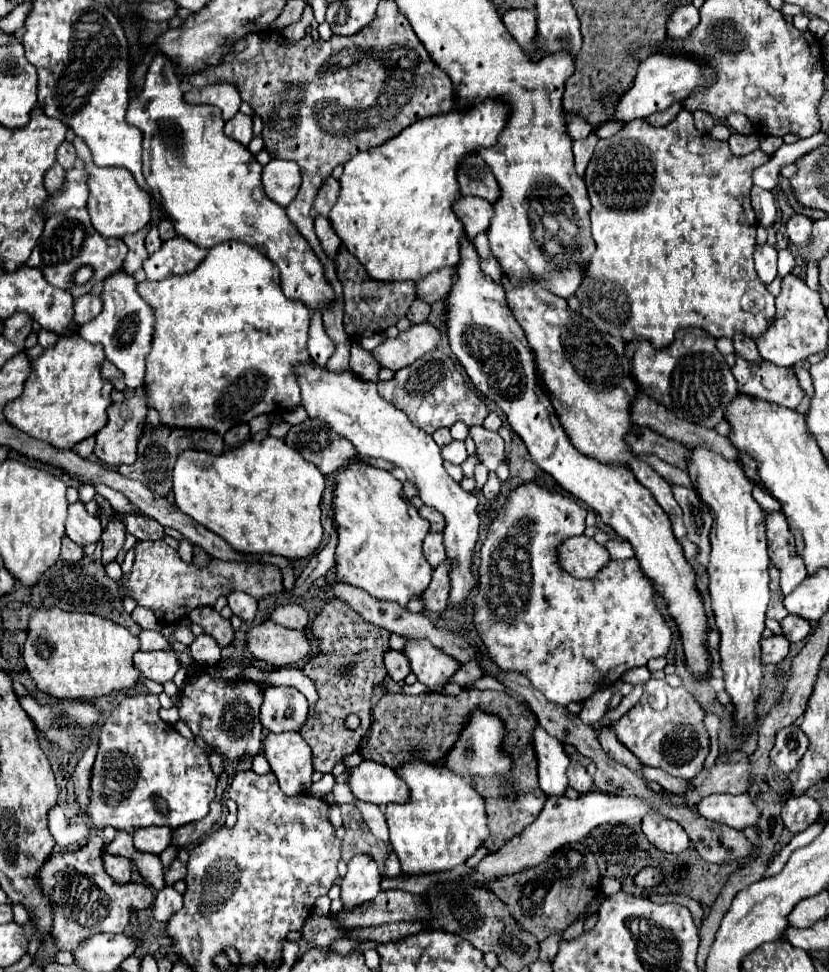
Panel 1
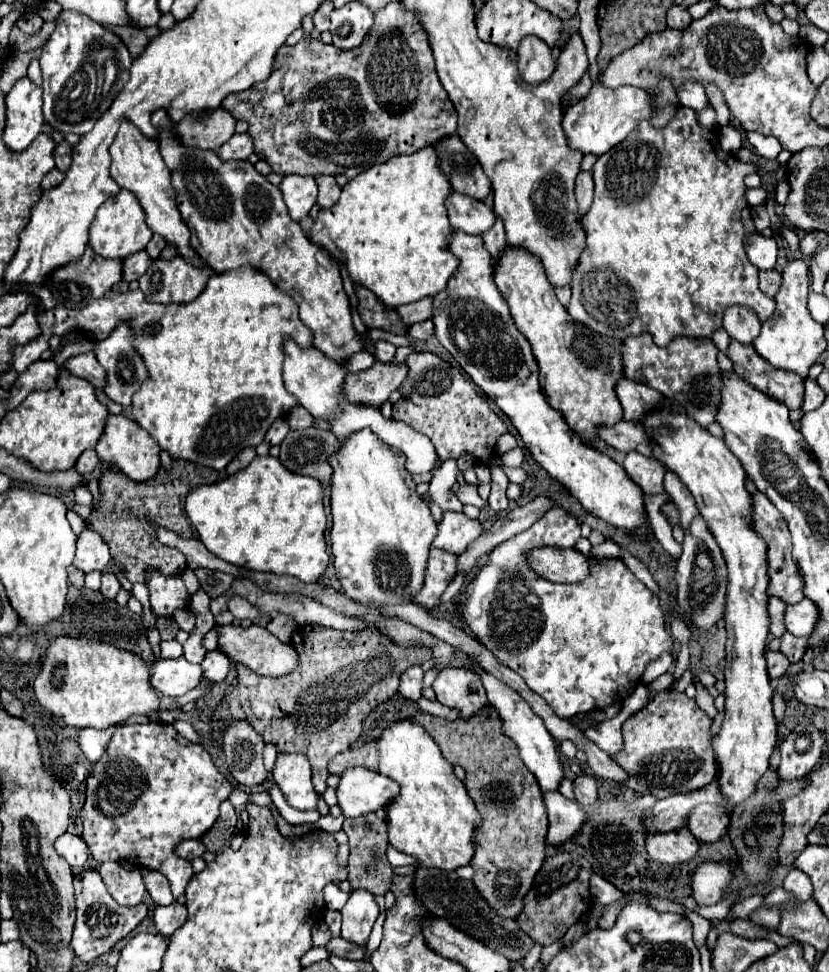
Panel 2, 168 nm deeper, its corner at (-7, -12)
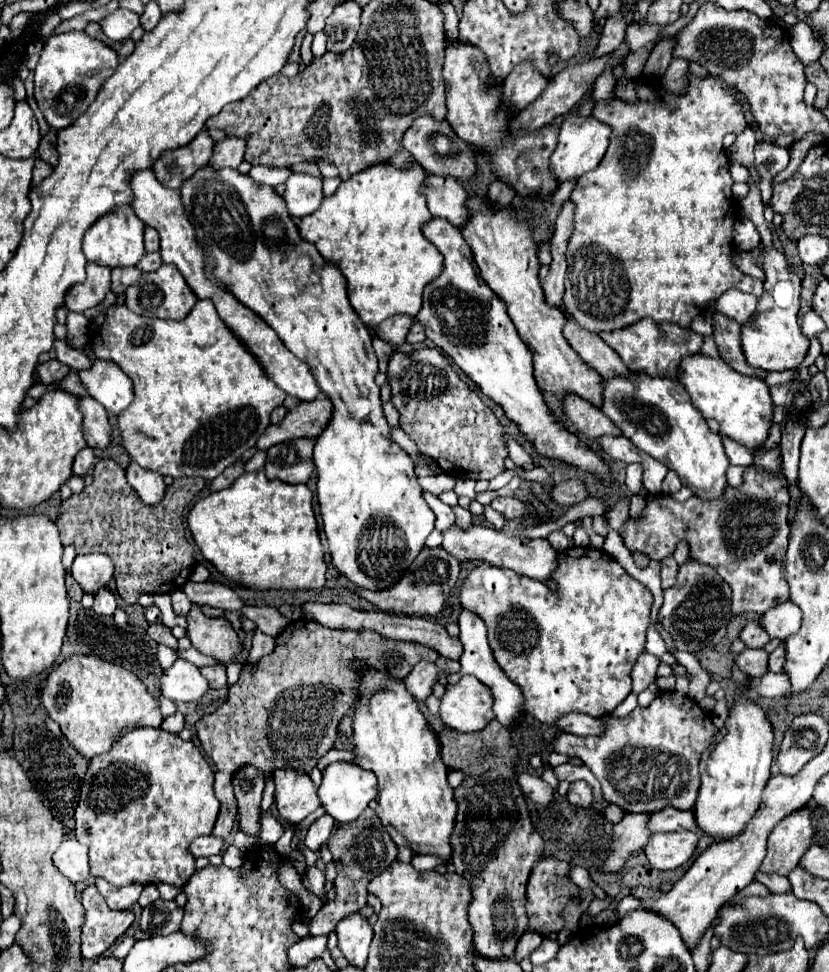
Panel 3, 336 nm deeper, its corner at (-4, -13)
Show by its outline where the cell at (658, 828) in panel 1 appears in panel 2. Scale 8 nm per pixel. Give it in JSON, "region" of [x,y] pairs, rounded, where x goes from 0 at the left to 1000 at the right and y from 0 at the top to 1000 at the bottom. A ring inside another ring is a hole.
{"region":[[[829,851],[807,855],[807,857],[790,857],[780,859],[780,878],[785,884],[802,888],[802,890],[819,890],[829,888],[841,880],[843,865],[829,855]]]}

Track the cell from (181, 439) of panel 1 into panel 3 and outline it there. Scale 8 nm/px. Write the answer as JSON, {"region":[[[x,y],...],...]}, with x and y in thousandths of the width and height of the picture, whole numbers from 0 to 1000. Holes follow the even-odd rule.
{"region":[[[121,473],[113,479],[113,496],[97,508],[72,519],[68,541],[75,562],[89,560],[92,570],[123,568],[138,578],[142,613],[164,621],[171,611],[205,611],[222,603],[234,586],[234,566],[224,556],[222,525],[248,500],[246,492],[212,492],[198,514],[179,523],[152,496],[150,484],[138,473]]]}

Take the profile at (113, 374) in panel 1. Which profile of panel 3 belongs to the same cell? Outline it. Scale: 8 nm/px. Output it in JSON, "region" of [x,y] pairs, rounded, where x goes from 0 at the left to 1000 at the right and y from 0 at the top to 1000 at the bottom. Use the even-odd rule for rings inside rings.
{"region":[[[65,350],[65,360],[68,360],[70,370],[72,370],[75,374],[84,377],[84,379],[87,379],[87,381],[92,381],[92,383],[104,381],[104,379],[109,379],[109,377],[111,377],[109,368],[106,368],[101,362],[84,358],[77,350]]]}

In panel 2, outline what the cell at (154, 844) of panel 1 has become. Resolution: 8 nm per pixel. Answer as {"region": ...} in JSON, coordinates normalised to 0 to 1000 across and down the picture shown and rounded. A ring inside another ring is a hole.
{"region":[[[221,865],[216,867],[216,871],[211,871],[211,878],[218,880],[218,884],[235,884],[235,882],[242,882],[250,873],[242,869],[242,865]]]}

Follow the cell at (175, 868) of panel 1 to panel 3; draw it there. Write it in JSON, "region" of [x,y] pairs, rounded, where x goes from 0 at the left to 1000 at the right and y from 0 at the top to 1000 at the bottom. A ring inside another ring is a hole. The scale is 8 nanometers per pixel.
{"region":[[[164,749],[164,751],[154,753],[152,757],[147,757],[135,767],[133,774],[113,778],[109,782],[104,800],[101,800],[99,811],[97,811],[97,823],[94,823],[94,829],[92,829],[92,835],[89,835],[89,846],[92,846],[89,848],[89,860],[92,860],[94,866],[99,866],[99,868],[104,868],[109,872],[109,899],[113,903],[125,903],[135,912],[142,912],[142,914],[147,914],[152,909],[193,909],[193,907],[200,907],[200,909],[220,914],[227,907],[227,903],[234,899],[234,895],[236,895],[234,893],[234,881],[227,877],[227,872],[229,872],[234,862],[256,858],[263,833],[265,833],[265,825],[258,819],[258,792],[256,792],[251,782],[241,776],[241,772],[232,763],[229,761],[220,761],[217,757],[198,753],[193,749]]]}

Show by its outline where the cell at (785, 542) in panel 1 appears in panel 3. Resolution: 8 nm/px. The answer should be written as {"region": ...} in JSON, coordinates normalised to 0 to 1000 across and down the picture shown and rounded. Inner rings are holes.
{"region":[[[902,479],[895,490],[895,498],[890,502],[876,500],[873,508],[864,514],[847,514],[842,510],[832,510],[828,516],[815,516],[803,508],[791,508],[779,514],[777,525],[770,535],[758,535],[748,543],[748,551],[753,562],[760,568],[779,570],[784,576],[799,576],[813,570],[818,558],[830,558],[832,572],[847,580],[859,582],[869,595],[883,605],[883,632],[912,630],[919,632],[936,621],[951,619],[951,599],[946,597],[946,564],[951,564],[951,500],[941,486],[926,486],[922,481]]]}

